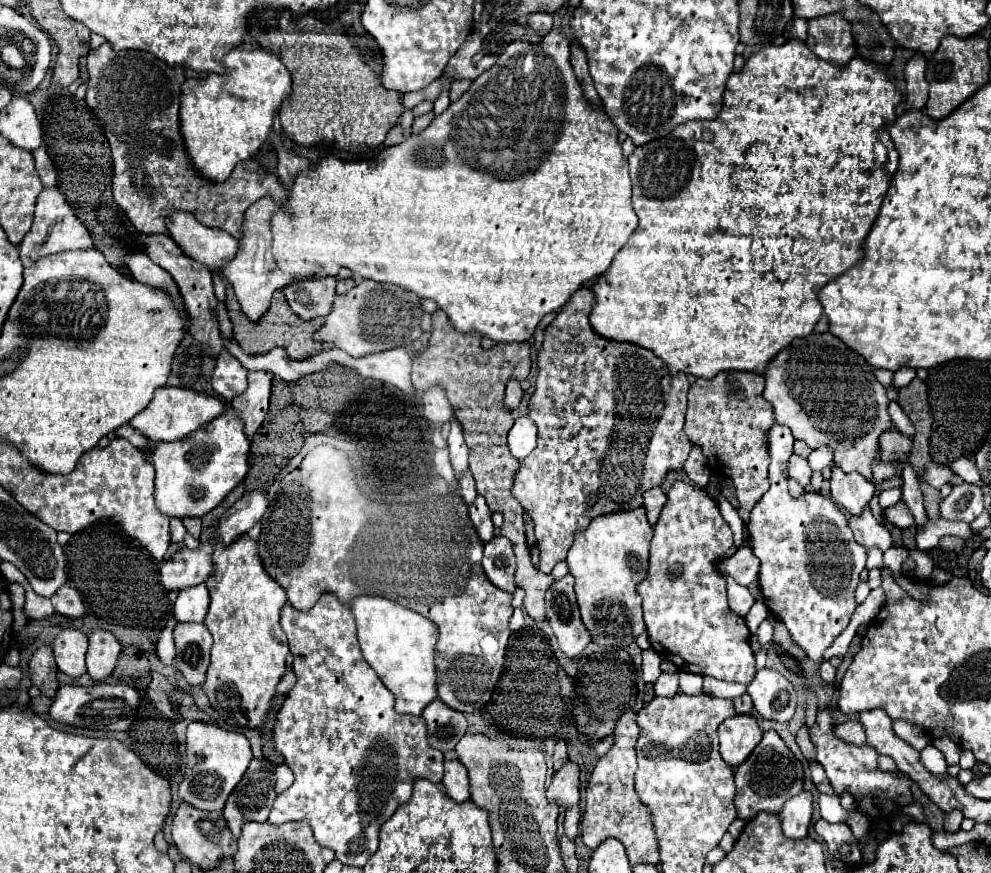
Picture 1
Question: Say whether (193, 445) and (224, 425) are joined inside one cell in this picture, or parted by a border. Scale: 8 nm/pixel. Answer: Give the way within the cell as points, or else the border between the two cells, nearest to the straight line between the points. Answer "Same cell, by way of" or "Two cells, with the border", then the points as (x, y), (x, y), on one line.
Same cell, by way of (209, 442)

